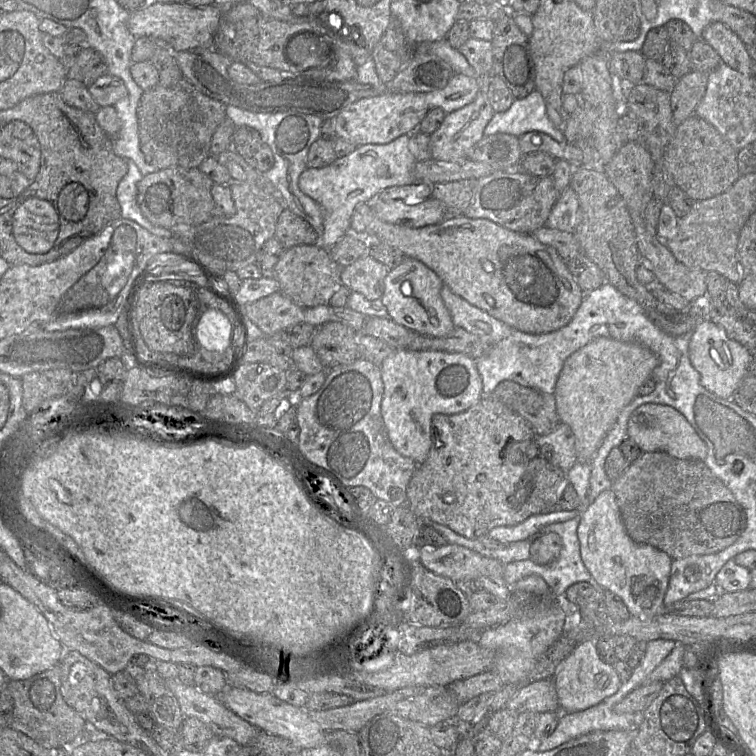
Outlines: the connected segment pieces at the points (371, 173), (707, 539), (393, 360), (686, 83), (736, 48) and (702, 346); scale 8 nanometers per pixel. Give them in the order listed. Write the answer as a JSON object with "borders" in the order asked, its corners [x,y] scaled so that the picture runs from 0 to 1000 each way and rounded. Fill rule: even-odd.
{"borders":[[[[542,177],[530,179],[512,190],[472,193],[458,206],[427,222],[405,222],[394,237],[398,254],[426,276],[429,291],[423,324],[435,329],[463,306],[463,291],[472,271],[491,269],[509,250],[548,243],[550,209],[541,198]]],[[[851,598],[821,630],[810,635],[807,648],[815,657],[833,712],[844,720],[860,721],[880,730],[890,741],[952,730],[972,718],[988,698],[985,672],[927,608],[899,607],[880,598]]],[[[521,463],[501,485],[508,512],[504,550],[515,583],[528,601],[550,614],[563,608],[570,593],[571,550],[606,548],[639,524],[628,476],[614,468]]],[[[914,91],[894,107],[886,122],[890,160],[894,167],[919,151],[935,116],[937,98]]],[[[944,26],[929,48],[951,71],[954,82],[984,98],[995,98],[995,78],[978,48],[958,30]]],[[[933,421],[917,437],[910,456],[911,476],[925,493],[929,511],[956,528],[970,528],[981,501],[989,495],[995,464],[966,448],[958,434]]]]}

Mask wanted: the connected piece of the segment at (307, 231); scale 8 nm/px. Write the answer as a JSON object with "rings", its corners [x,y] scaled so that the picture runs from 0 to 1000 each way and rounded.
{"rings":[[[381,276],[373,278],[369,284],[362,313],[376,329],[419,321],[418,306]]]}

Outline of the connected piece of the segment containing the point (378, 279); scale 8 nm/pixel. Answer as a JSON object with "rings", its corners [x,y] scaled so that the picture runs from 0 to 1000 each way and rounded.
{"rings":[[[484,336],[451,356],[450,374],[464,386],[472,386],[485,397],[496,398],[507,389],[508,369],[516,357],[519,356]]]}

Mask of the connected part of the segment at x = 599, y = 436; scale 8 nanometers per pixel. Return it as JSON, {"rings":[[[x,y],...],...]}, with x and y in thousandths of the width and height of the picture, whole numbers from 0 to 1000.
{"rings":[[[791,446],[780,451],[747,476],[735,507],[733,525],[741,560],[750,561],[758,571],[763,610],[782,610],[820,545],[844,522],[845,513],[861,501],[869,481],[869,472],[854,459],[803,446]]]}

